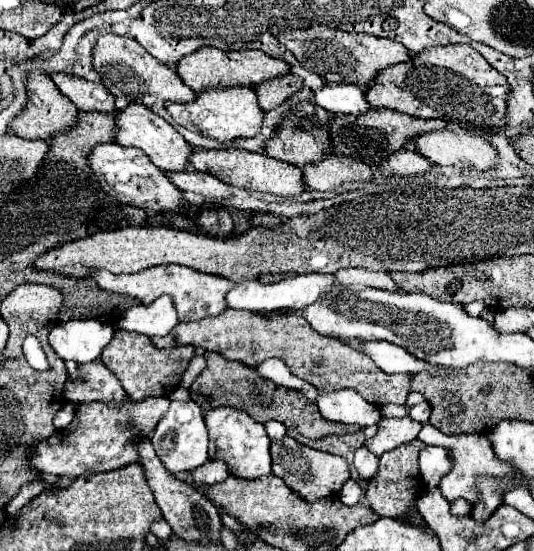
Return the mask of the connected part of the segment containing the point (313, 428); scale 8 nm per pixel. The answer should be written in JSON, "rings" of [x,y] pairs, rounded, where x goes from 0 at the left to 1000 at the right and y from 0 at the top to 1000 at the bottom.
{"rings":[[[386,639],[386,657],[390,657],[390,664],[356,701],[360,726],[375,733],[378,748],[427,737],[427,740],[461,748],[472,762],[479,762],[487,770],[498,770],[502,762],[521,762],[532,773],[554,780],[569,795],[607,795],[607,791],[622,791],[622,788],[652,788],[652,784],[674,780],[674,773],[652,773],[652,770],[629,770],[629,766],[607,762],[599,755],[596,740],[566,711],[532,704],[532,701],[517,701],[509,690],[487,682],[476,668],[464,668],[453,657],[431,657],[404,639]]]}

